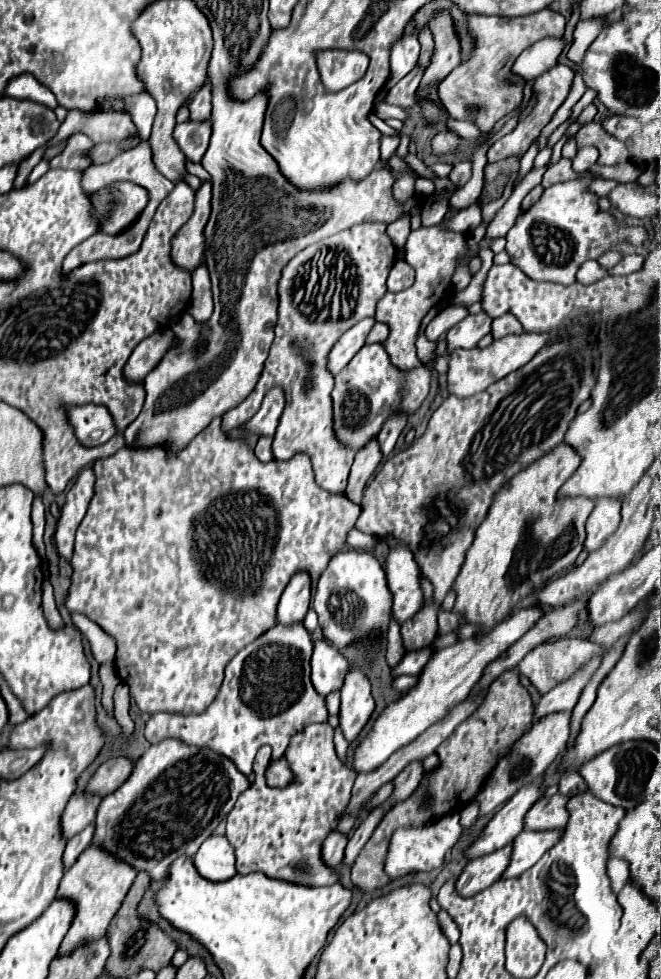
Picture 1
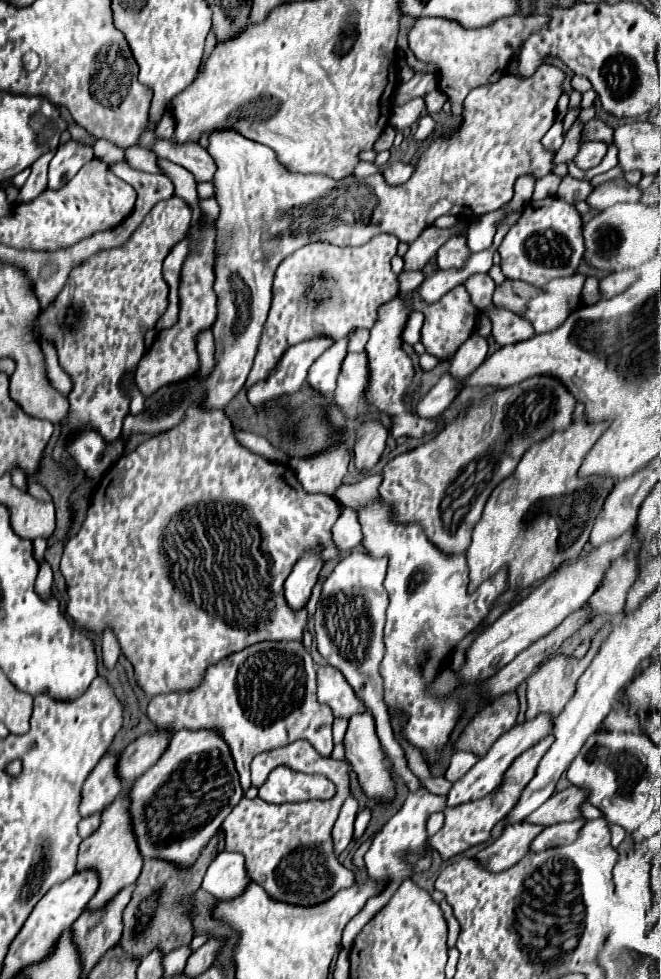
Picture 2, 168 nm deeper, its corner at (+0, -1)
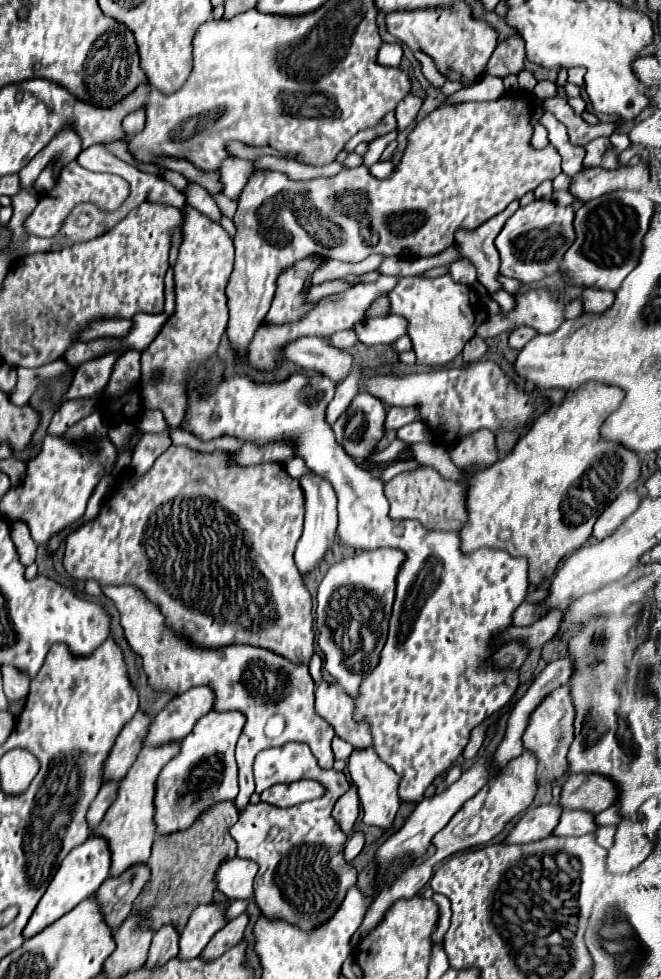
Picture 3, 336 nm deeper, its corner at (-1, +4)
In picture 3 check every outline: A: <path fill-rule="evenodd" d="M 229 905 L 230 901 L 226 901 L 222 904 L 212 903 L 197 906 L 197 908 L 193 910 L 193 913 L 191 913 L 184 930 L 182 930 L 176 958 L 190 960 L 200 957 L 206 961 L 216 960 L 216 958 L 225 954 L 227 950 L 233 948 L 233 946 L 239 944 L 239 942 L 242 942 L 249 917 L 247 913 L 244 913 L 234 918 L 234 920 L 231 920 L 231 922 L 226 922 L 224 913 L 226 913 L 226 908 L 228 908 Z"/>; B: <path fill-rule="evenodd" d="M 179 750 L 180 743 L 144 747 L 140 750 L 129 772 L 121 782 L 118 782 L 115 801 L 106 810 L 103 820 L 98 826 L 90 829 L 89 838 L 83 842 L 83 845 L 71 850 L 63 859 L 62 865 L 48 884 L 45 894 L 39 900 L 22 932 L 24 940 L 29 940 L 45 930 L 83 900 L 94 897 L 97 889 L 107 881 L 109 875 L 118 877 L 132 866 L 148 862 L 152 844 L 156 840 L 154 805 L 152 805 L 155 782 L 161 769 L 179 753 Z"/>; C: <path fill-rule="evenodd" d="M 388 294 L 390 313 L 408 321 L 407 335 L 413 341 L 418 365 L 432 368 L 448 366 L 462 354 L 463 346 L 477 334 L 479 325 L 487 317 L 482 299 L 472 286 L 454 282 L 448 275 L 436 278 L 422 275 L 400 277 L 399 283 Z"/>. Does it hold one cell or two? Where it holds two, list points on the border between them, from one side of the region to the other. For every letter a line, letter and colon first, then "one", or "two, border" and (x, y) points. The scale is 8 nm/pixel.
A: two, border (226, 923), (200, 951), (200, 956)
B: two, border (90, 835), (100, 836), (106, 842), (110, 852), (110, 874)
C: one

